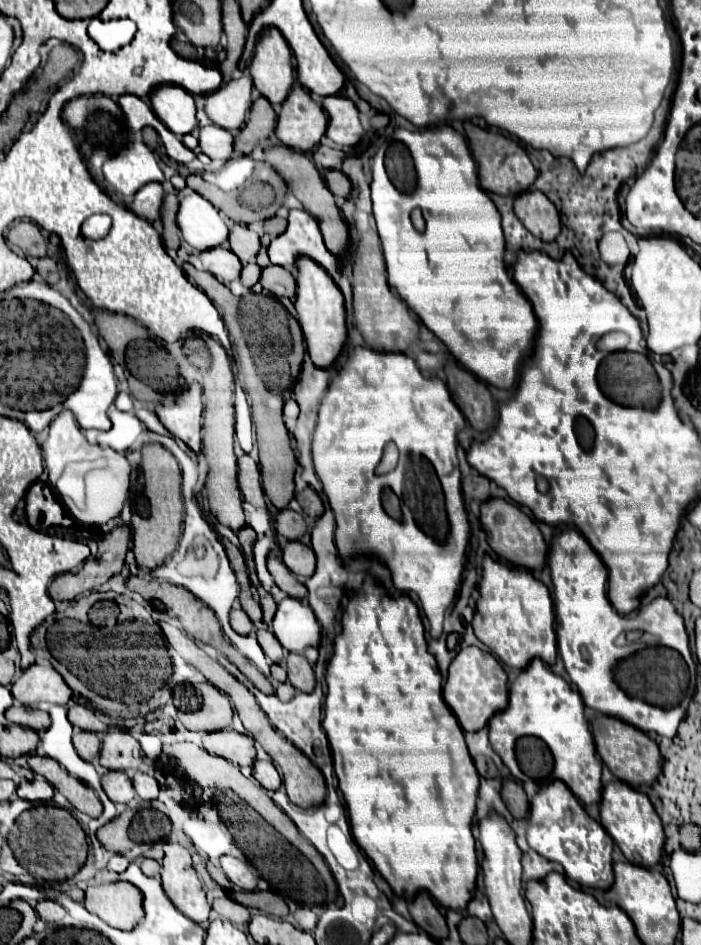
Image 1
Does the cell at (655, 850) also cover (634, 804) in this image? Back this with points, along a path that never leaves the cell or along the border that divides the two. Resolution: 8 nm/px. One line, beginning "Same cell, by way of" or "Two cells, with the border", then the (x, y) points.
Same cell, by way of (652, 837), (638, 831)

